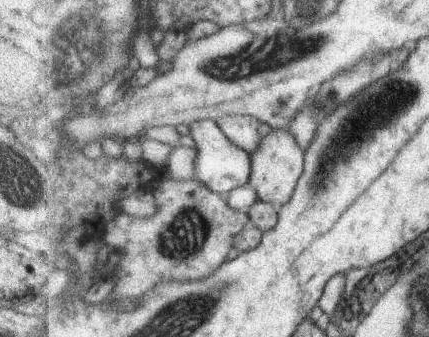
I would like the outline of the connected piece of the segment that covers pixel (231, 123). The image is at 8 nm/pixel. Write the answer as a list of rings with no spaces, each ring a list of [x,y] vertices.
[[[229,115],[218,120],[220,129],[250,155],[255,152],[261,139],[259,119],[245,115]]]

